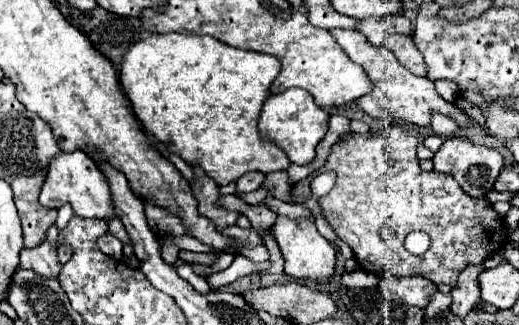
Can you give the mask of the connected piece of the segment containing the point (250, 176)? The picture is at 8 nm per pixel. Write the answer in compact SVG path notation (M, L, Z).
M248 172L244 174L238 182L236 182L236 194L244 194L244 192L254 192L262 182L264 182L264 174L262 172Z

